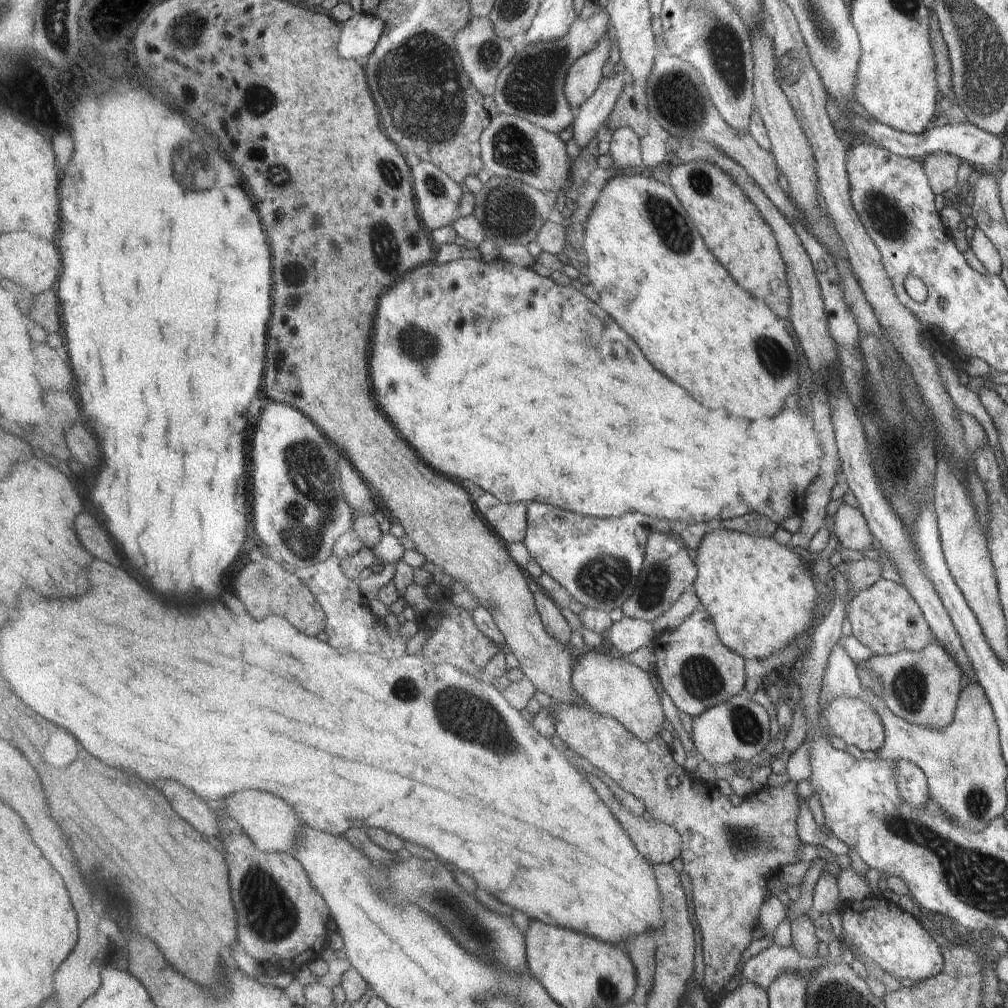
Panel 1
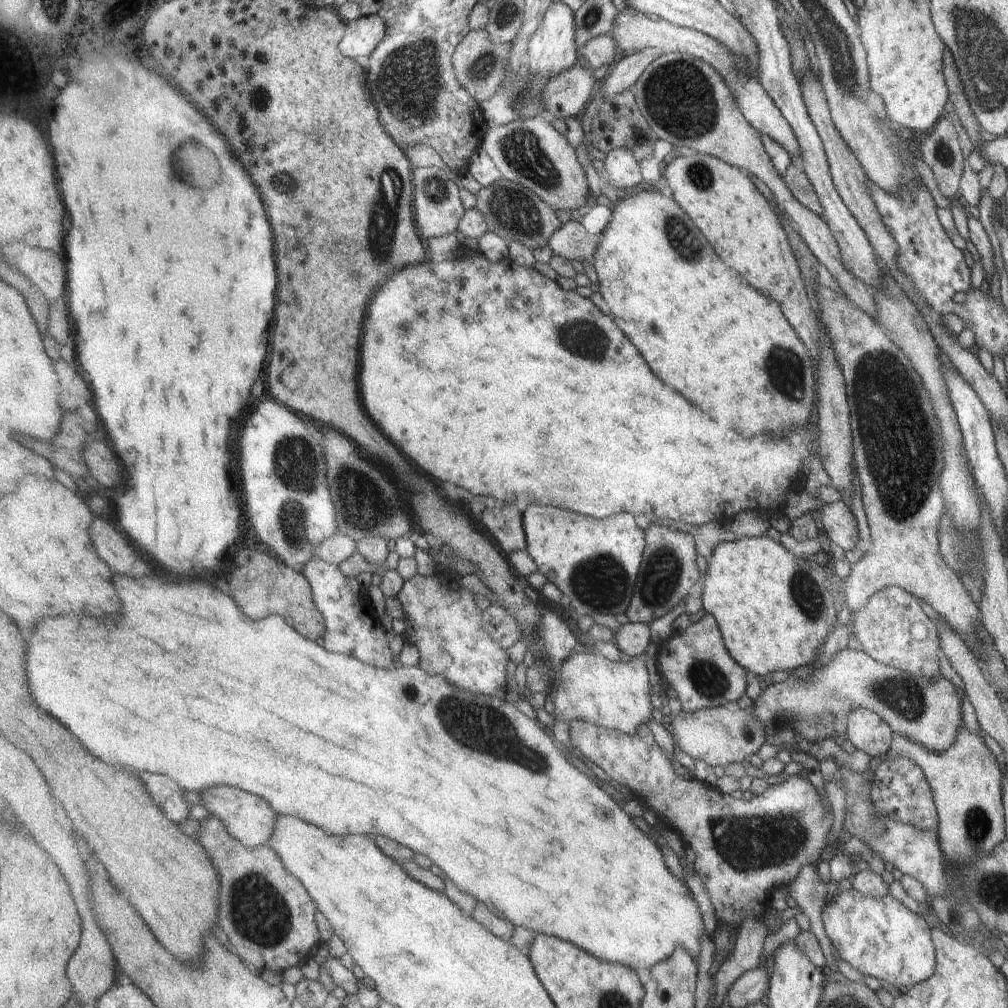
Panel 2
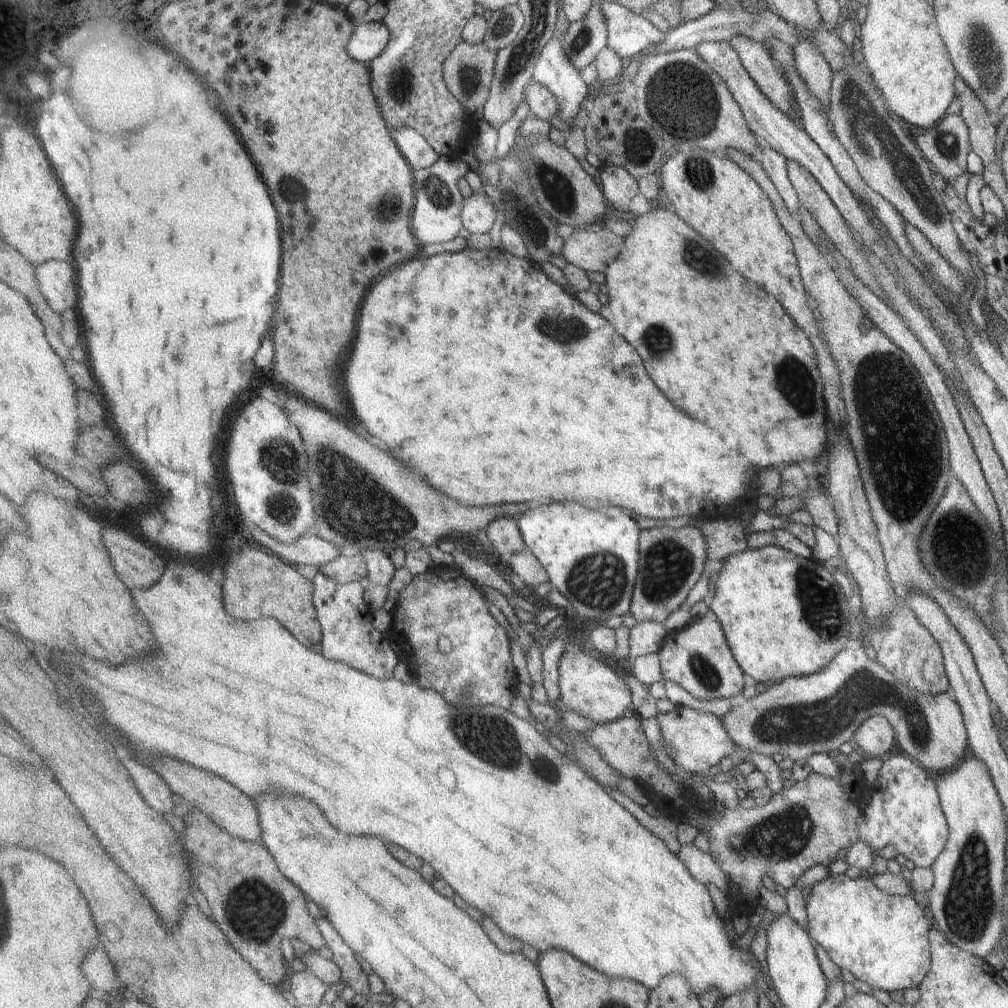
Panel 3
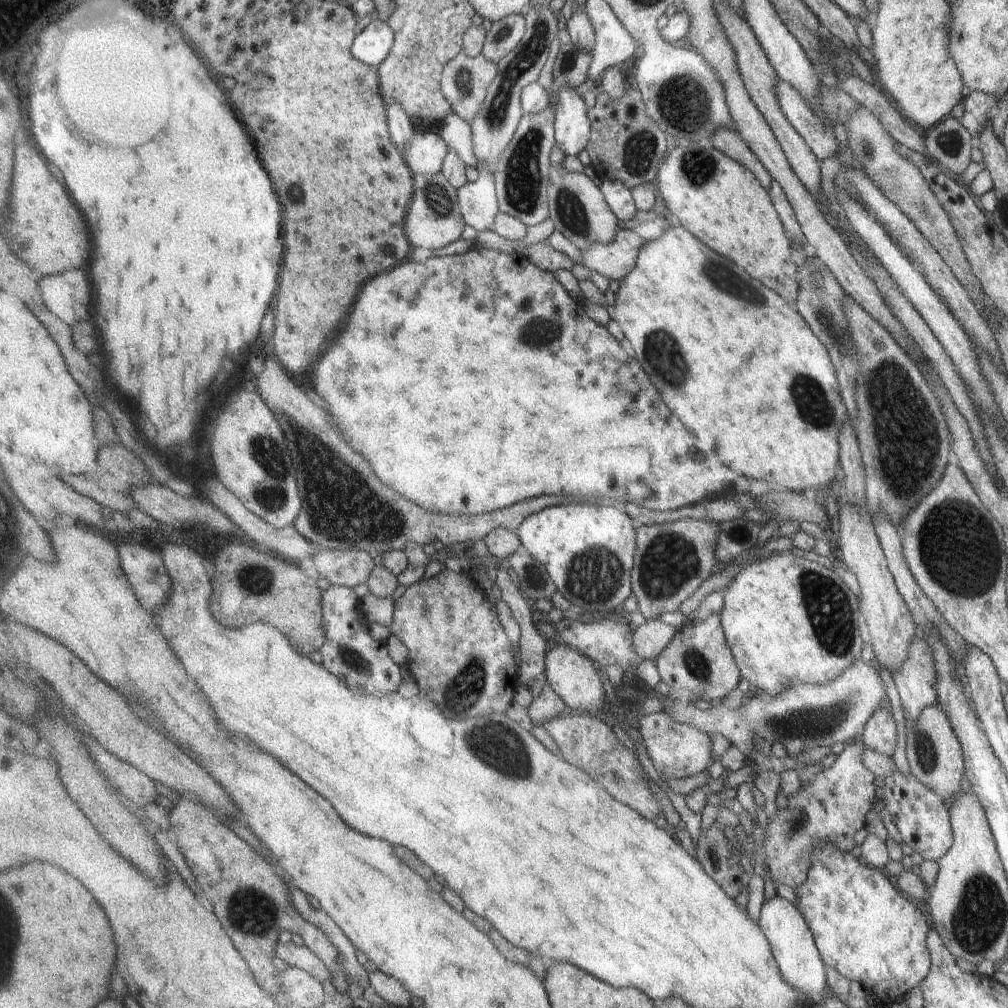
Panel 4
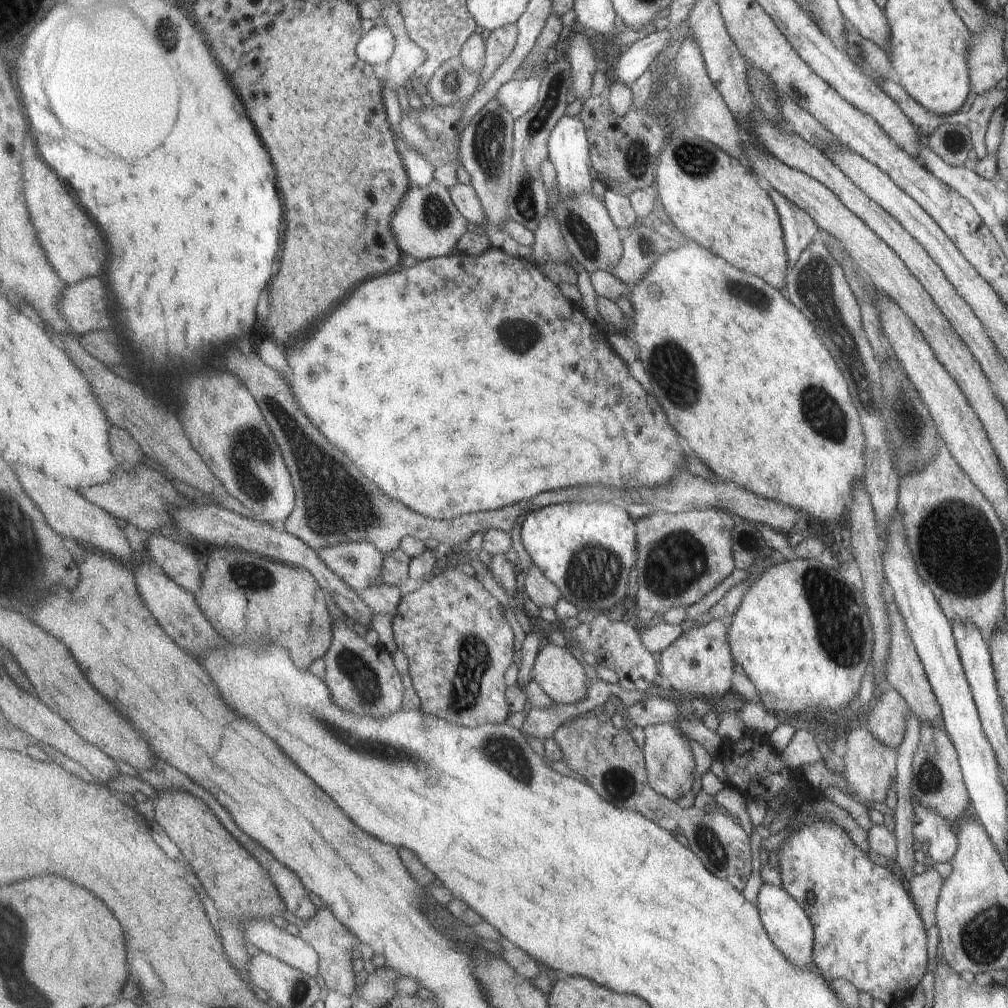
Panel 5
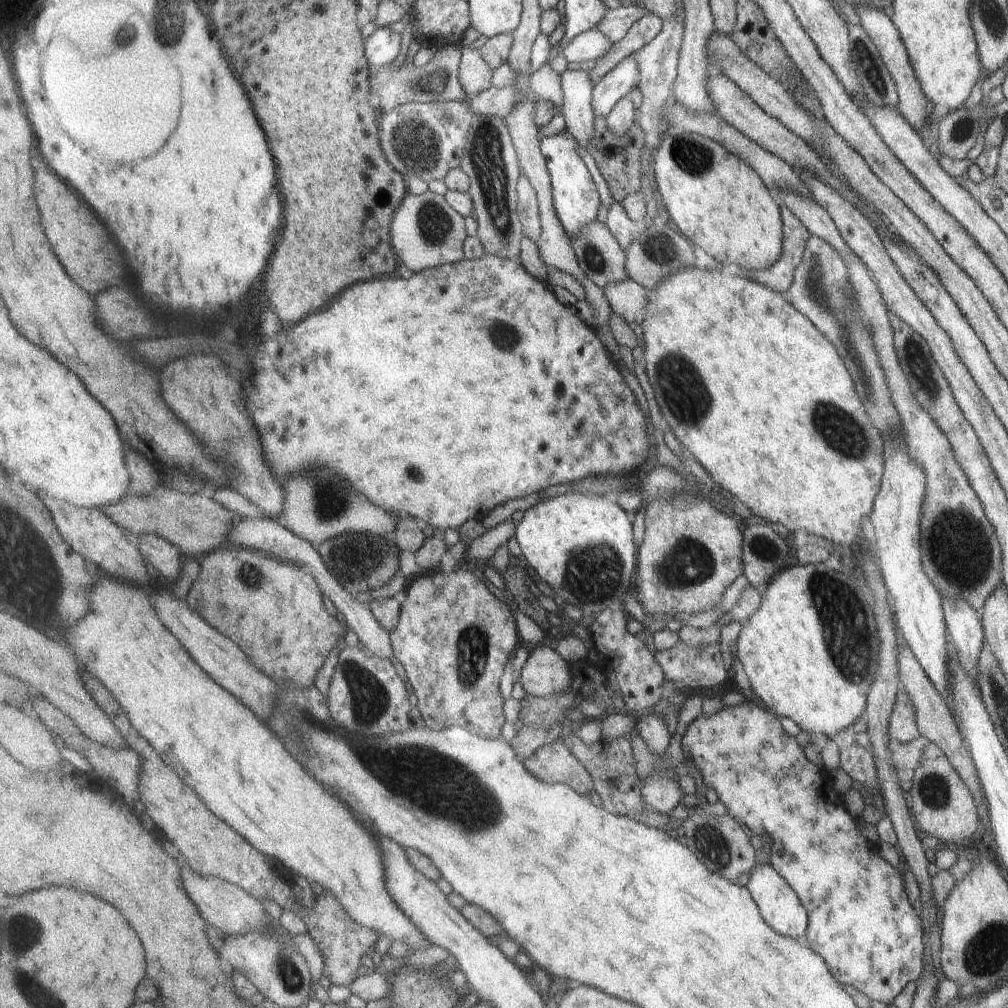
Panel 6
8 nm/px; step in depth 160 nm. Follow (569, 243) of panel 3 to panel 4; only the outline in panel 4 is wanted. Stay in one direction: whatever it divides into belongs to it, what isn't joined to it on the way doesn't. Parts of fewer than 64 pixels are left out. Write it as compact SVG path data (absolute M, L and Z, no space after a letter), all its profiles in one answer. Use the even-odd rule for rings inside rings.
M621 229L616 232L616 239L611 244L594 244L588 251L582 251L582 262L591 270L621 282L633 272L647 243L633 230Z

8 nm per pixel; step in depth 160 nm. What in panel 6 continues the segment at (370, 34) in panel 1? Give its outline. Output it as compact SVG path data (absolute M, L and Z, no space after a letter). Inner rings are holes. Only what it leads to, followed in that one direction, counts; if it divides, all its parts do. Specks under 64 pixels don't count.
M377 27L375 32L365 40L366 56L375 68L391 65L401 52L401 35L389 27Z

